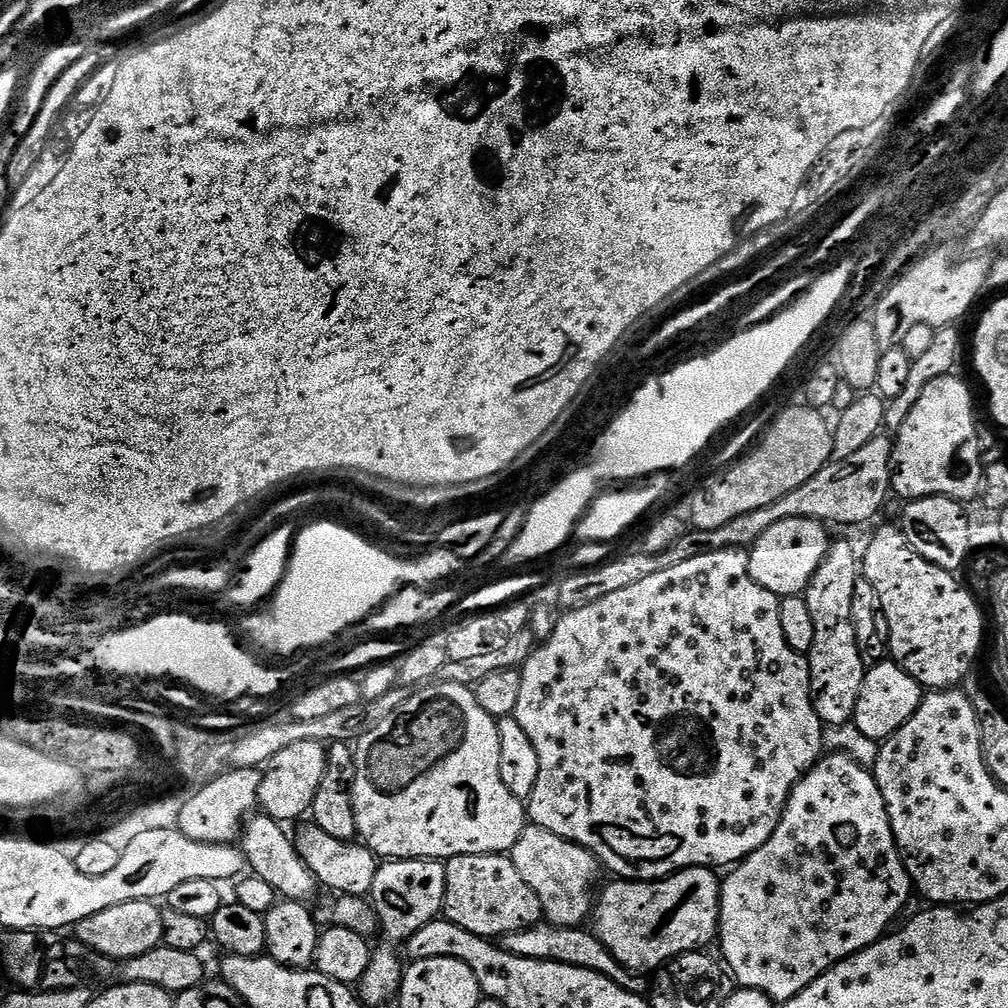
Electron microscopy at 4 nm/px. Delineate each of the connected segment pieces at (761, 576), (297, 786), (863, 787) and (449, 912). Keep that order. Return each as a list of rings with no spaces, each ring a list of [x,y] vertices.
[[[786,518],[782,522],[774,522],[774,526],[770,526],[770,530],[766,530],[766,534],[762,534],[762,538],[758,538],[758,542],[753,544],[748,552],[750,574],[754,578],[754,582],[758,582],[758,586],[770,590],[775,596],[781,598],[803,594],[814,578],[818,566],[822,566],[822,562],[826,558],[830,547],[828,532],[829,529],[820,521],[810,518]]]
[[[294,742],[294,746],[286,746],[282,754],[274,754],[260,777],[258,804],[263,815],[273,816],[281,822],[296,820],[303,812],[305,815],[311,809],[319,783],[322,782],[327,756],[325,745],[318,742]]]
[[[833,752],[817,760],[815,766],[796,784],[772,837],[757,852],[735,865],[728,874],[728,877],[726,875],[723,877],[720,886],[718,945],[720,944],[721,950],[724,951],[723,963],[726,968],[728,963],[727,971],[730,976],[732,971],[733,978],[737,980],[735,983],[739,987],[765,992],[774,1002],[794,998],[799,992],[806,990],[810,982],[814,982],[824,972],[829,972],[838,962],[849,960],[855,952],[861,952],[862,949],[875,944],[893,927],[892,919],[907,906],[908,899],[914,896],[914,885],[908,876],[904,859],[900,857],[900,848],[896,845],[890,826],[888,807],[882,798],[882,790],[878,790],[875,775],[842,752]]]
[[[511,855],[455,856],[445,863],[445,872],[442,916],[454,922],[454,926],[462,926],[462,930],[485,938],[503,938],[541,923],[544,911],[538,902],[538,894],[526,886]]]

